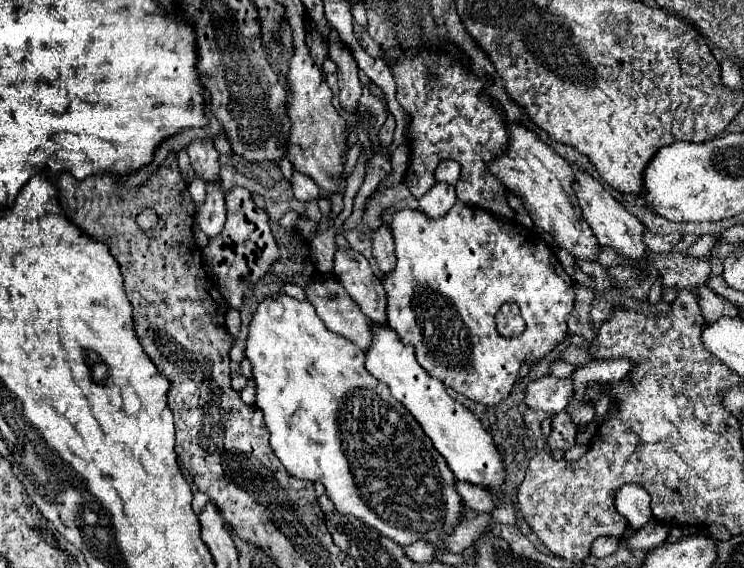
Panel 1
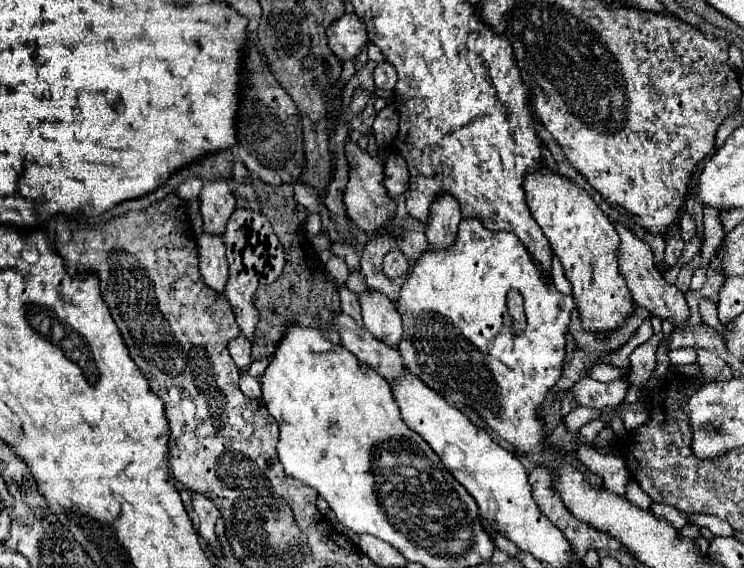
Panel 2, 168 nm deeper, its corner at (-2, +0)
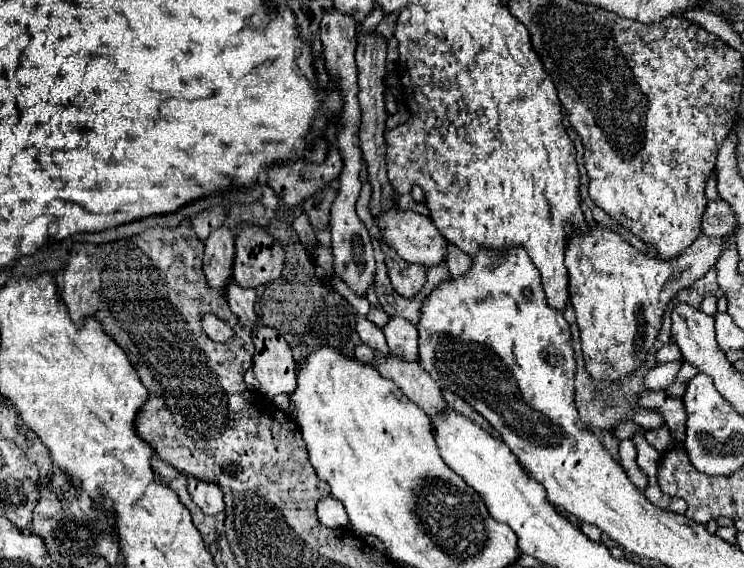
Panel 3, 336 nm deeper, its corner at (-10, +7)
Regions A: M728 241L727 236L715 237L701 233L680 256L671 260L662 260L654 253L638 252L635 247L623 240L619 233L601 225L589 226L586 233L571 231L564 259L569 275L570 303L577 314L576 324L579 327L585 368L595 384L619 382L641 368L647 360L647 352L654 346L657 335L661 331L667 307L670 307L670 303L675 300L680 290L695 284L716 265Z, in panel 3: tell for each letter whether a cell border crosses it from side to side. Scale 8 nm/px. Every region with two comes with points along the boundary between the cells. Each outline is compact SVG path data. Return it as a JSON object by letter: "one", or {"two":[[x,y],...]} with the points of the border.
{"A":"one"}

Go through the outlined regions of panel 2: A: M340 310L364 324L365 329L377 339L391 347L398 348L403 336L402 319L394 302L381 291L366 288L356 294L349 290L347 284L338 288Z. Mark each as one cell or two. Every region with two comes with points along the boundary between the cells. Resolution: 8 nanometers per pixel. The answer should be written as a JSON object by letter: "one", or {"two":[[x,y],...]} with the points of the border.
{"A":{"two":[[357,294],[356,298],[363,323]]}}

